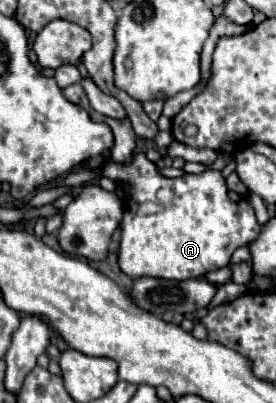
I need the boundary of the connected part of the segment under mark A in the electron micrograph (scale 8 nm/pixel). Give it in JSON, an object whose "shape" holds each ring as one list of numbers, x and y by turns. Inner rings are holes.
{"shape":[[138,152,128,164,106,162,102,174,128,188,126,210,120,222,122,240,118,266,130,278,152,276,180,282,202,278,208,272,228,266,236,248,246,246,260,236,254,208,244,196,228,190,226,180,218,170,182,176,190,180,172,180,162,176,158,166,150,162,146,154],[160,190,172,192,166,202,158,200]]}

